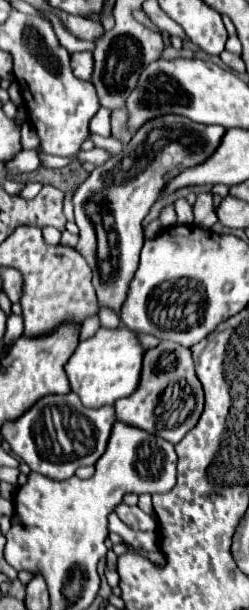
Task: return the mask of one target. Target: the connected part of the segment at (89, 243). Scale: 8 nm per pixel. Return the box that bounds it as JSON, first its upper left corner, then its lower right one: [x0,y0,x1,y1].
[75,116,225,312]

